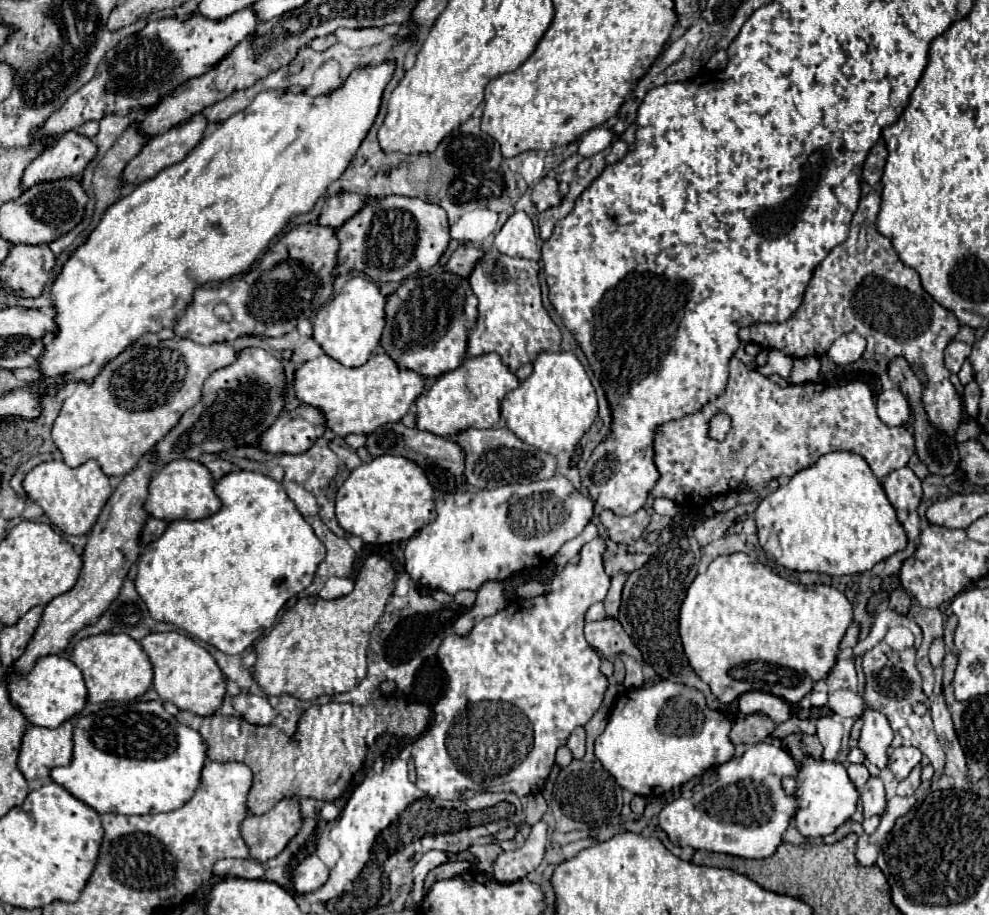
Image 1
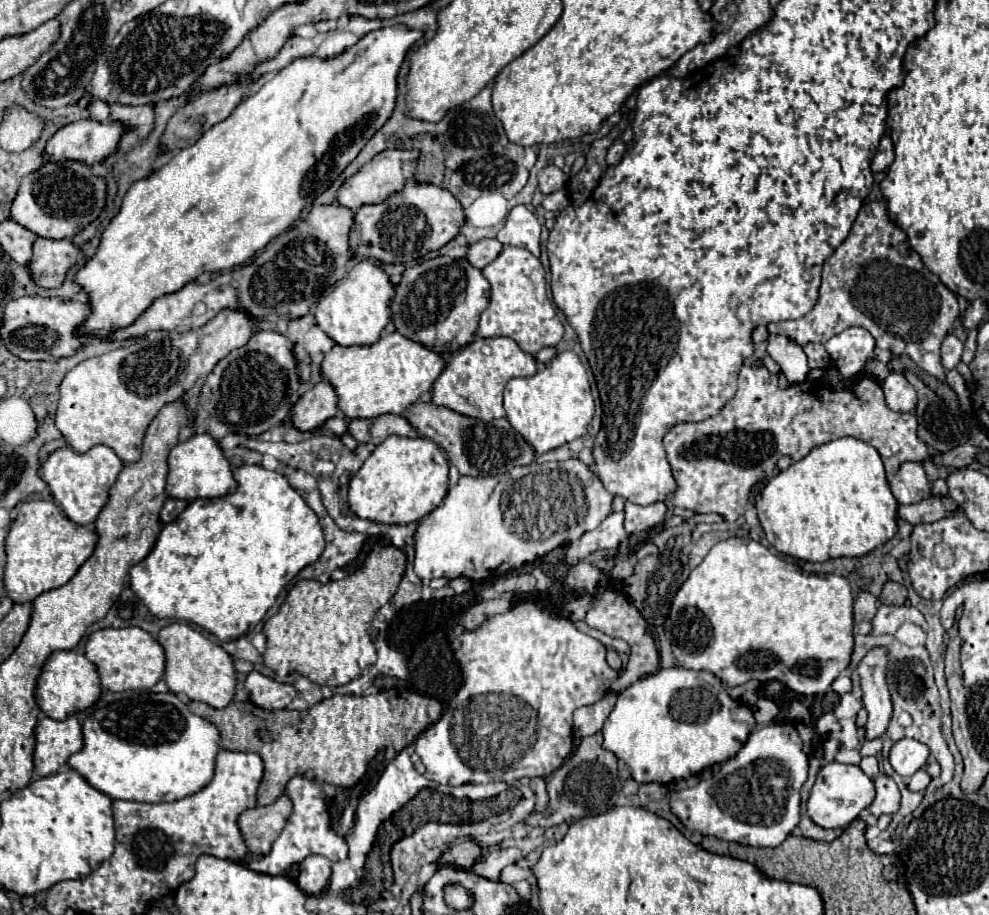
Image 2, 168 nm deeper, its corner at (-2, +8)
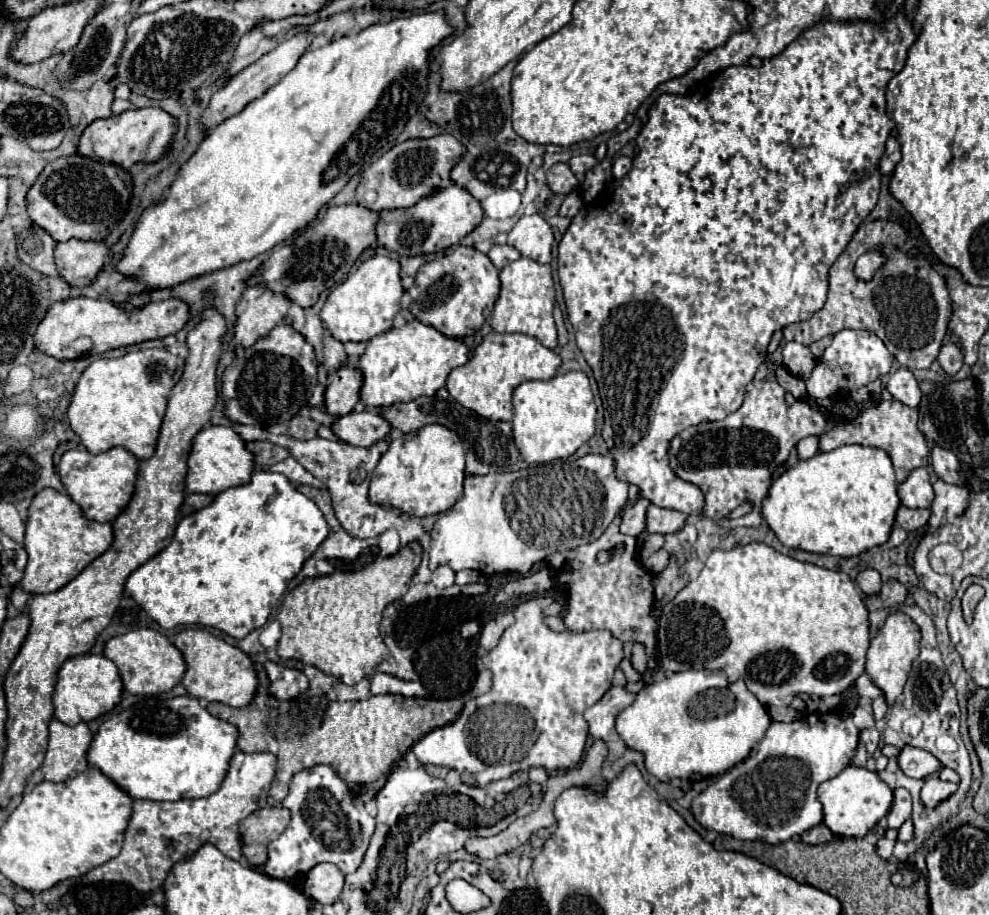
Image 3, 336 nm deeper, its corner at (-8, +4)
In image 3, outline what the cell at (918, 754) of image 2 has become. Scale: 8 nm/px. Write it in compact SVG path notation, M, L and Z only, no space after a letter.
M905 746L899 754L899 768L909 778L927 778L941 768L941 762L927 750Z

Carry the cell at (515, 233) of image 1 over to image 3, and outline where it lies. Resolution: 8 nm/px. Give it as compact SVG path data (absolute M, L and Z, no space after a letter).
M541 214L521 216L521 220L507 234L507 244L515 246L521 256L533 258L539 264L551 262L553 230Z

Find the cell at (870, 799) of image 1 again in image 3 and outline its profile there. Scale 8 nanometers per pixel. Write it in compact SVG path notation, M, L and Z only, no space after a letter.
M897 788L895 790L895 800L893 806L887 814L887 824L889 828L899 830L901 824L911 816L911 794L905 788Z

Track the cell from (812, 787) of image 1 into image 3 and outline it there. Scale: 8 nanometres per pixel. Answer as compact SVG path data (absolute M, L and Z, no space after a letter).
M847 766L835 778L819 786L819 802L823 804L823 822L825 826L839 836L863 836L881 818L887 816L893 804L893 790L879 778L877 772L867 768Z

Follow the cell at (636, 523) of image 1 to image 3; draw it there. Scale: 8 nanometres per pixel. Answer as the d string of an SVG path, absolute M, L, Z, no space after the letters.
M651 506L647 512L647 530L659 534L675 534L685 526L687 514L679 510L667 510L659 506Z

